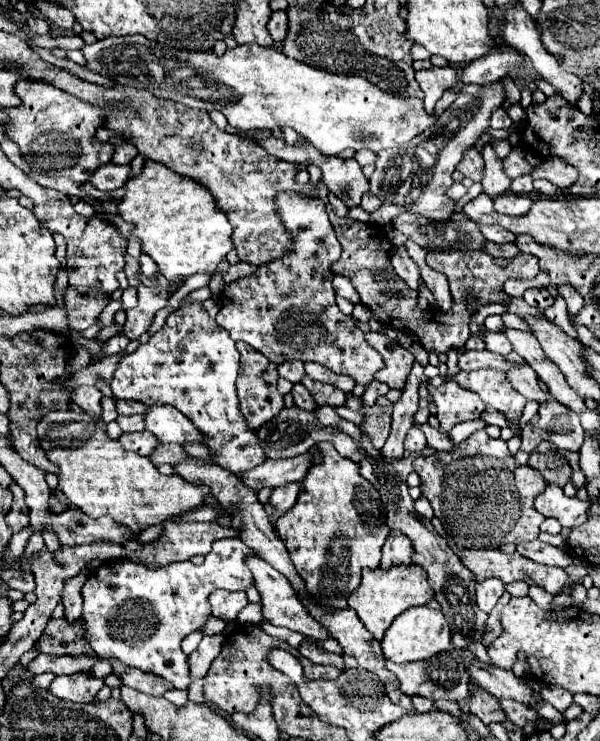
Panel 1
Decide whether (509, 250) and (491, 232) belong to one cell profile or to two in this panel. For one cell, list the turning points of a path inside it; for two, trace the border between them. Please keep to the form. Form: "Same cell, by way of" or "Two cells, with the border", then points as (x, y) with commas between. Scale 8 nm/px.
Two cells, with the border (487, 240), (495, 244), (506, 244), (514, 242)

